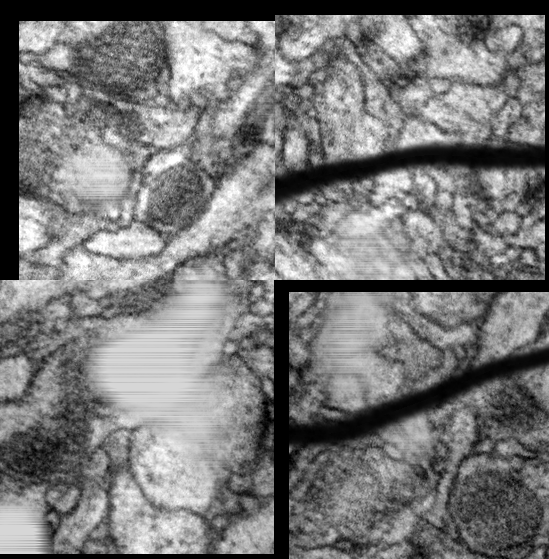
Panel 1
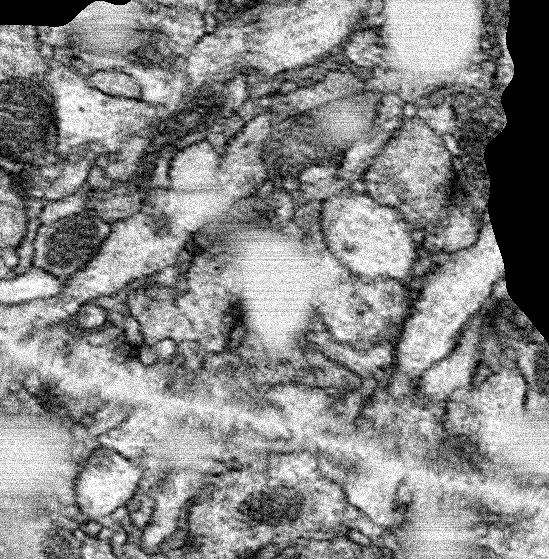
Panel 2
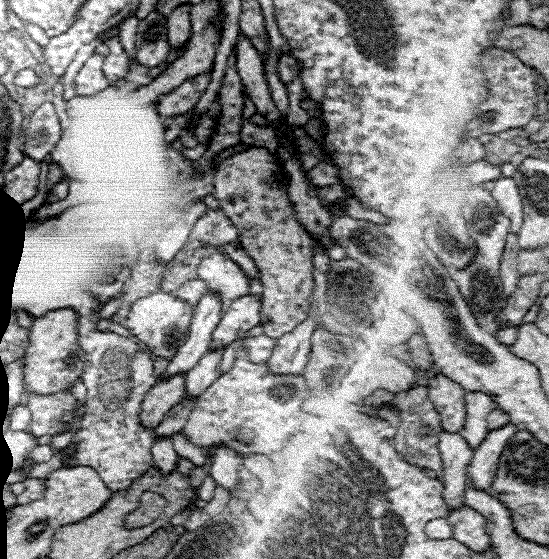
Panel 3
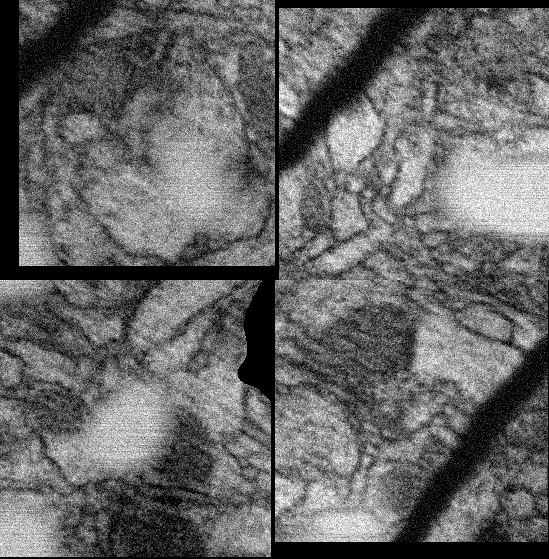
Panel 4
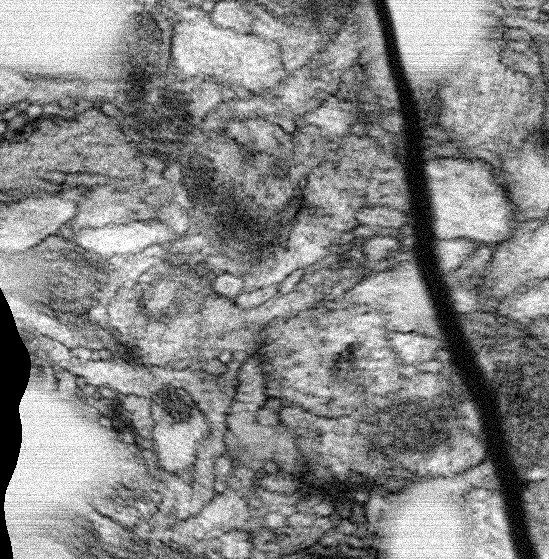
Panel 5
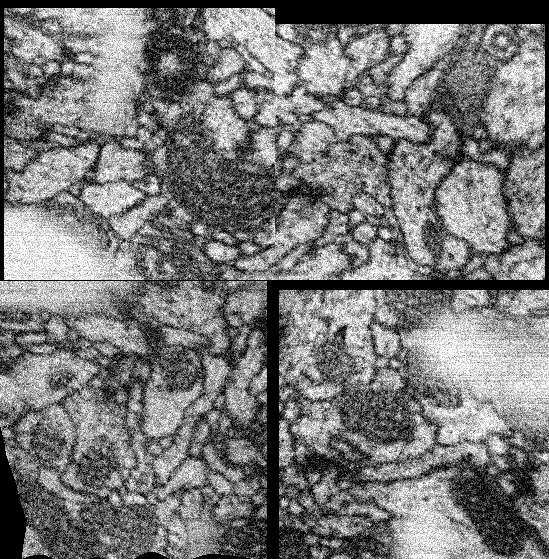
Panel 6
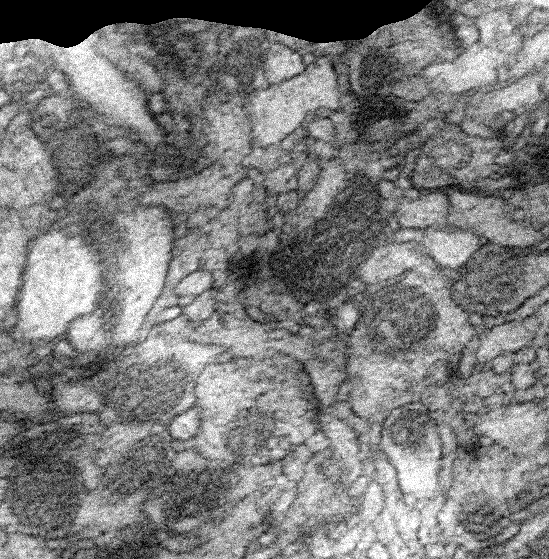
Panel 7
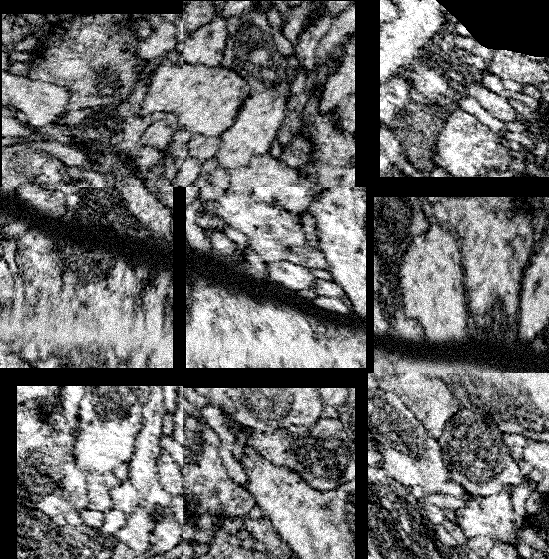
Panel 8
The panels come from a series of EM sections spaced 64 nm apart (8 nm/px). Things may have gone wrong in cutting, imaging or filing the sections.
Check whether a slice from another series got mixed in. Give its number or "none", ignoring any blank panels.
3

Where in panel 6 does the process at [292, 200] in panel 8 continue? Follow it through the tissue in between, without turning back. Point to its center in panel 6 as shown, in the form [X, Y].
[348, 121]

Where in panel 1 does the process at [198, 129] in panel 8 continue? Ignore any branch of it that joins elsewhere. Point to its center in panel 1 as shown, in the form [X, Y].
[197, 60]

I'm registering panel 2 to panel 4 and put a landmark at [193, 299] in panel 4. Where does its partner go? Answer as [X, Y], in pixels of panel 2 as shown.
[459, 304]

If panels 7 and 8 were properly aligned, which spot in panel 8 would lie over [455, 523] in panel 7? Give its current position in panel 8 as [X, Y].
[63, 487]

